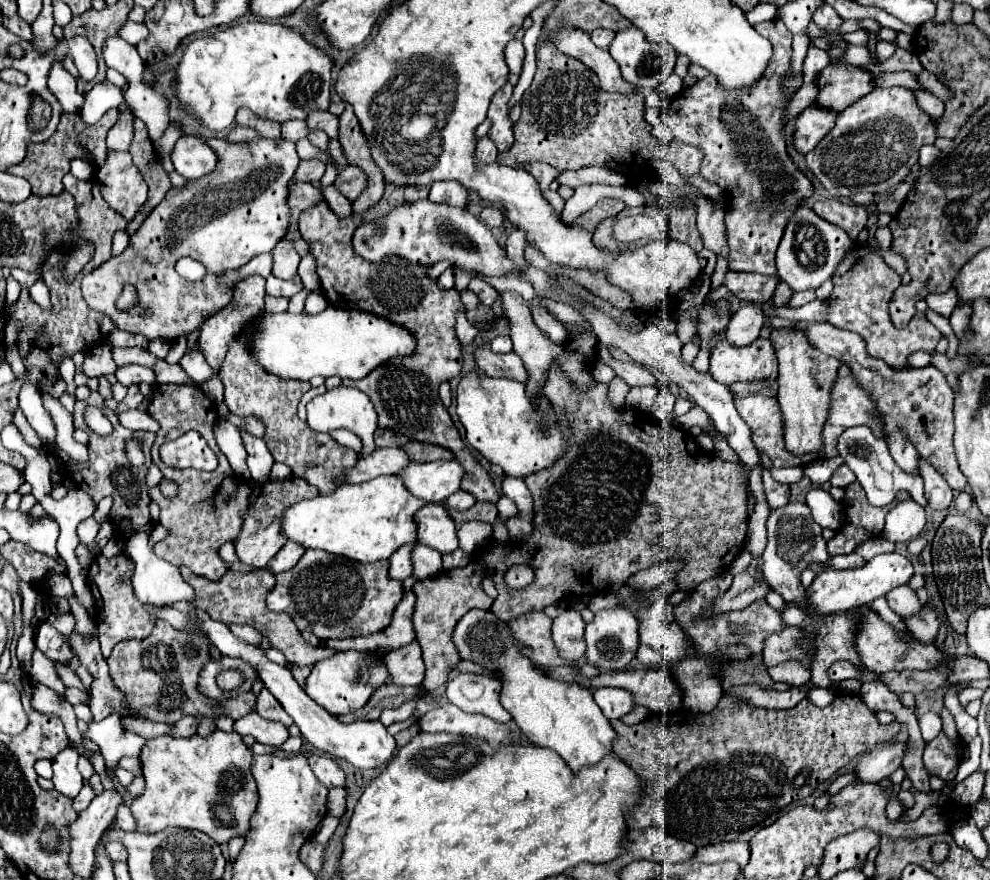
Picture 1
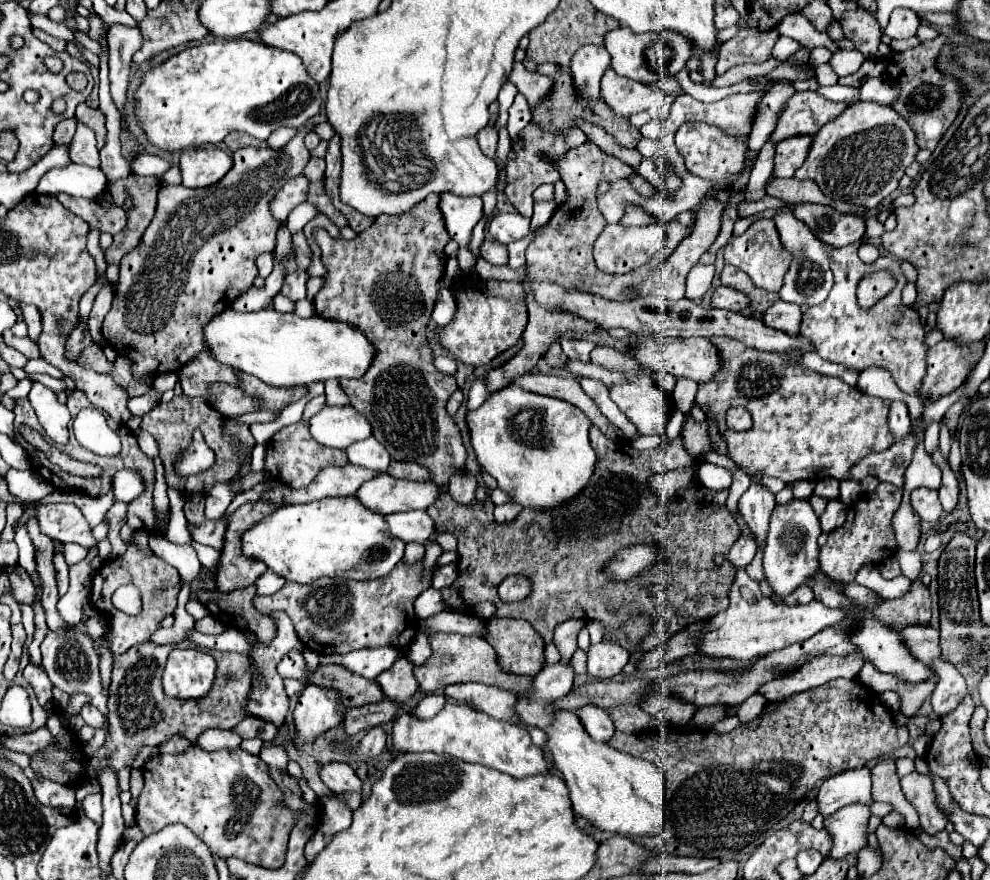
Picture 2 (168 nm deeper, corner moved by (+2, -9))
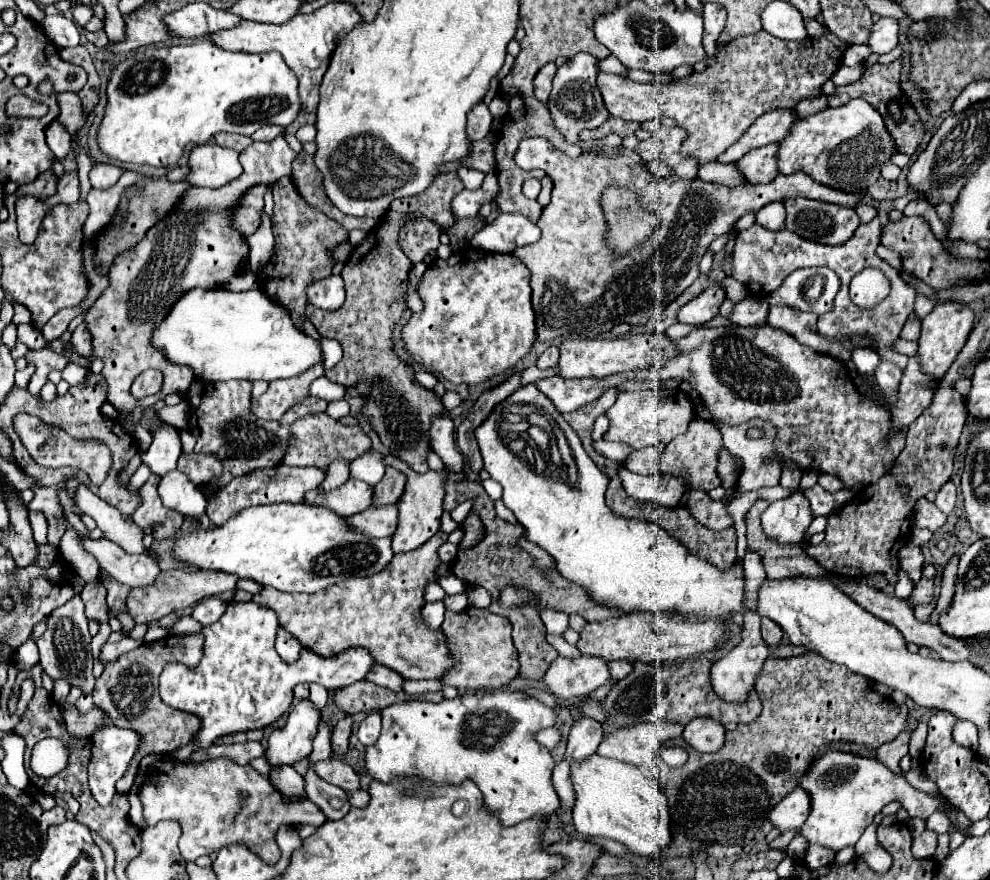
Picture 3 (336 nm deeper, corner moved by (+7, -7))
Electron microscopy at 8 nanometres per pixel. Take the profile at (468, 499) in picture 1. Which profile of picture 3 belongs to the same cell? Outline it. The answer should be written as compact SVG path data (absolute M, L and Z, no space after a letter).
M447 416L431 418L429 436L431 436L431 440L429 440L431 450L441 456L445 466L449 466L451 470L461 470L463 472L465 464L463 464L463 456L461 456L461 452L457 450L457 444L455 444L453 420L447 418Z

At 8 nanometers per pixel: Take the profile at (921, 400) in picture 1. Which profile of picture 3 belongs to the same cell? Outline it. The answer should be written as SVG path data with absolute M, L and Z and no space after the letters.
M947 482L939 492L937 492L937 498L935 498L935 506L945 512L945 514L951 514L953 508L955 508L955 484L953 482Z

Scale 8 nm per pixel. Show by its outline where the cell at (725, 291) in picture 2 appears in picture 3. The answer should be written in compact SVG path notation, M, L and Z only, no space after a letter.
M711 286L705 292L701 292L697 298L693 298L689 304L685 304L677 314L677 320L687 326L703 326L705 322L717 316L723 300L725 292L719 286Z

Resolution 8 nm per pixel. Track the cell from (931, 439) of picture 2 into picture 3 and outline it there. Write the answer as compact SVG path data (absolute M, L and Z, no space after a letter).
M921 498L915 504L913 524L917 528L927 528L931 532L937 532L945 522L947 522L947 516L943 512L939 512L939 508L933 502L929 502L927 498Z

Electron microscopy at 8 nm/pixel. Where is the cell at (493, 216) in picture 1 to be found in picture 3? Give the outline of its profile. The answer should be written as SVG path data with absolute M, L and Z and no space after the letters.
M499 214L481 232L471 238L471 246L485 252L513 252L515 248L537 242L541 236L537 224L521 214Z

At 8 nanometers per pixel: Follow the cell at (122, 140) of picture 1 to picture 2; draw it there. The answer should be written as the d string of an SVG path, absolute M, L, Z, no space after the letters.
M112 24L108 30L108 68L110 68L110 92L122 112L122 128L126 128L126 92L128 92L128 72L134 52L142 46L142 34L138 28L128 28L122 24Z

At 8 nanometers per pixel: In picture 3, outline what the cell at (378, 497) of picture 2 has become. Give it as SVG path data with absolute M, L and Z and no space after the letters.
M349 478L343 486L331 492L321 492L319 488L313 488L311 492L307 492L303 502L331 508L331 512L335 512L337 516L351 516L371 508L371 486L361 480Z

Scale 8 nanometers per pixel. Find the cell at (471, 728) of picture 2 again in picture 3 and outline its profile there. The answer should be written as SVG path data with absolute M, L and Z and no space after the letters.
M477 690L457 696L455 700L441 702L403 702L387 706L381 710L383 730L373 746L365 748L365 768L373 780L391 782L399 776L417 776L425 788L453 784L459 786L471 780L481 788L483 802L491 814L499 818L503 826L515 826L529 818L549 816L559 808L559 798L555 796L551 784L553 758L545 746L535 740L535 734L543 728L555 724L553 708L541 704L539 700L523 692L507 690Z

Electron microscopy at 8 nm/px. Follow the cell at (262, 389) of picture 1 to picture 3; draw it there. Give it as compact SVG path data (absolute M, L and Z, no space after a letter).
M326 412L315 413L296 420L291 426L293 440L285 454L283 464L289 466L315 466L327 470L327 466L335 458L347 458L355 460L363 452L369 452L371 440L359 426L345 426L341 422L333 420Z

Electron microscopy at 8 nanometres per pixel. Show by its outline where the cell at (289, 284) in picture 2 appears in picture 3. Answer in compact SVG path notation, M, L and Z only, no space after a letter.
M337 274L337 276L329 276L325 280L319 280L309 286L307 296L309 296L309 304L313 304L315 308L329 310L329 312L339 310L345 300L343 278Z

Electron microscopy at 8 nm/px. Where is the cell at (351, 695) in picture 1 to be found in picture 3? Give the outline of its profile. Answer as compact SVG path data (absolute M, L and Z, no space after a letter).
M311 700L297 702L287 724L279 730L273 730L267 740L267 750L263 756L267 758L269 766L293 766L295 762L307 758L313 750L313 738L317 734L319 720L321 712L311 704Z

